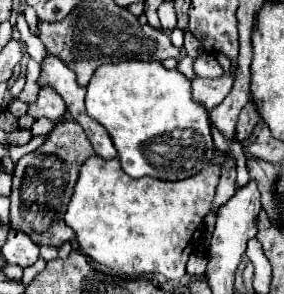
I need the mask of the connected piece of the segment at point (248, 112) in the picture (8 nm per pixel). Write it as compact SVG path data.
M248 103L242 111L240 111L240 117L238 117L238 133L234 133L234 141L242 143L244 139L248 139L248 135L252 133L254 125L258 123L260 115L254 107L254 103Z

